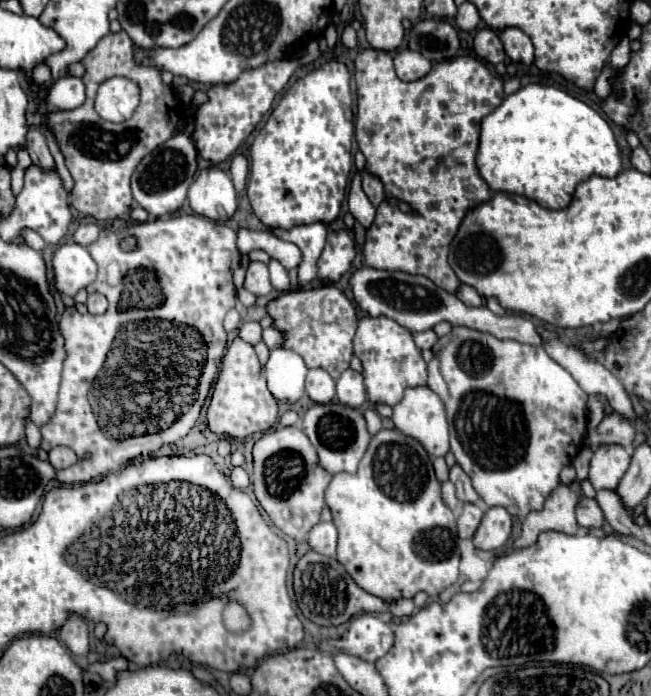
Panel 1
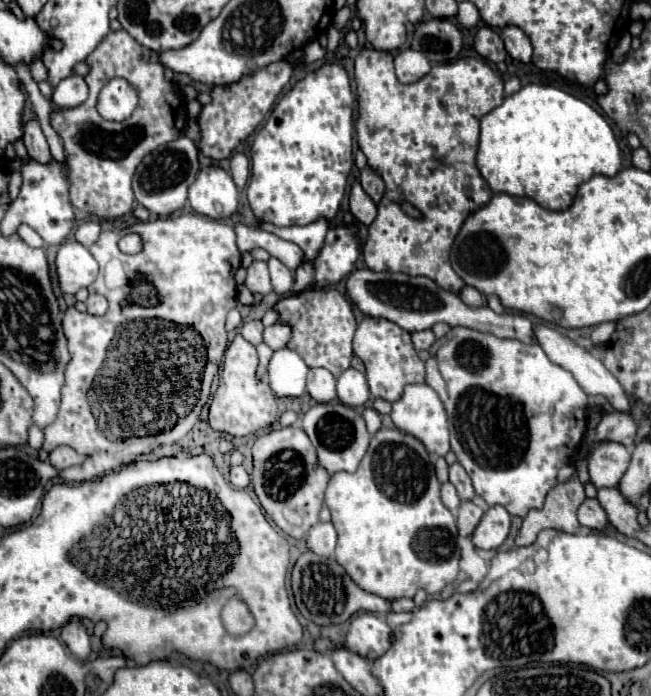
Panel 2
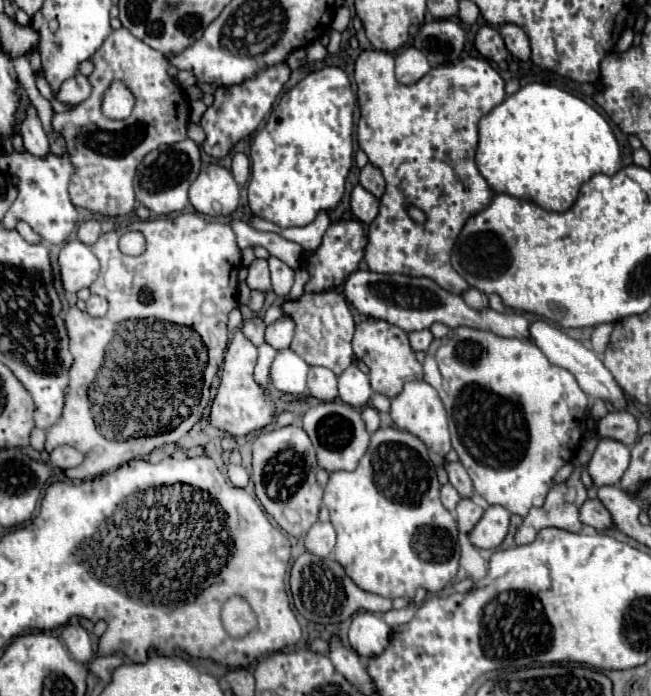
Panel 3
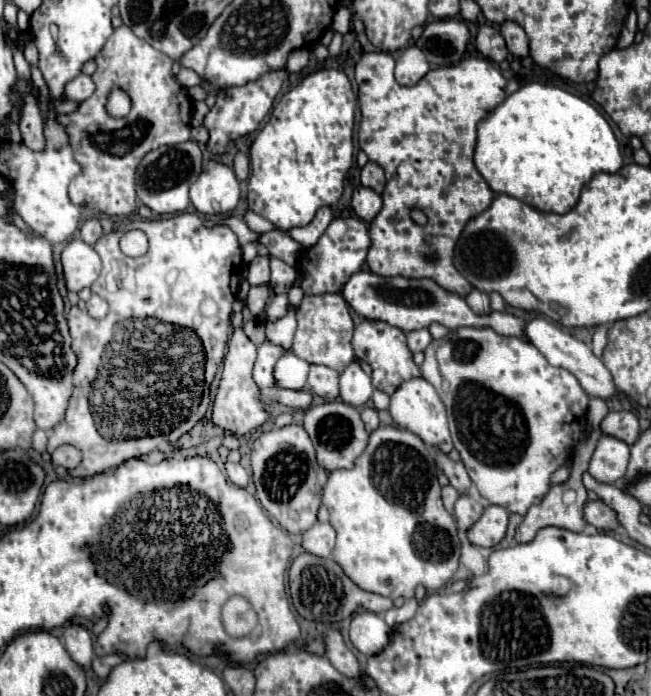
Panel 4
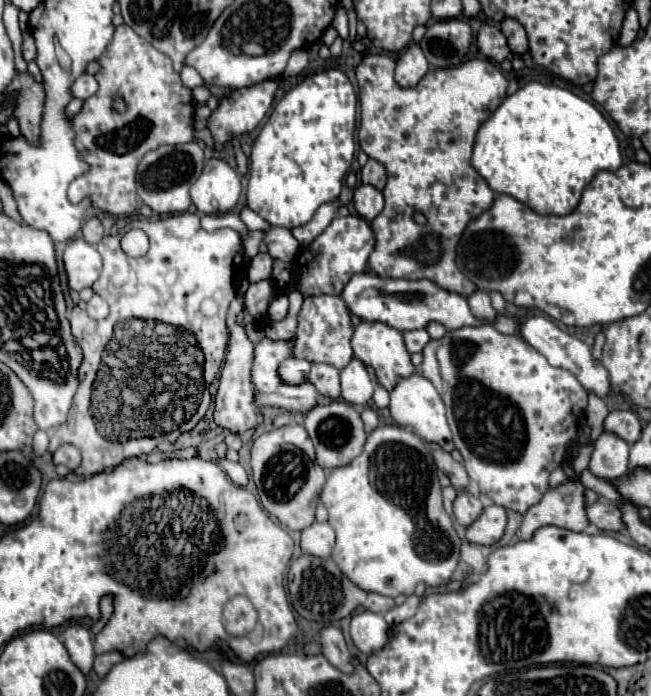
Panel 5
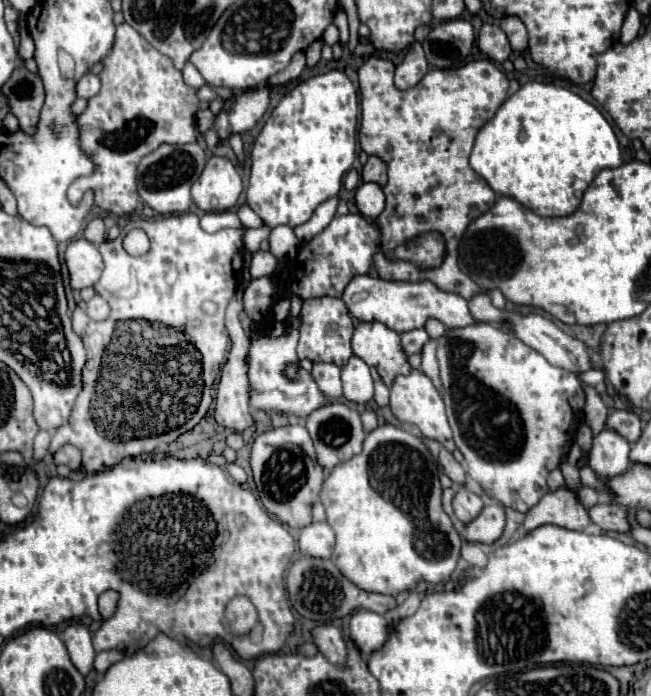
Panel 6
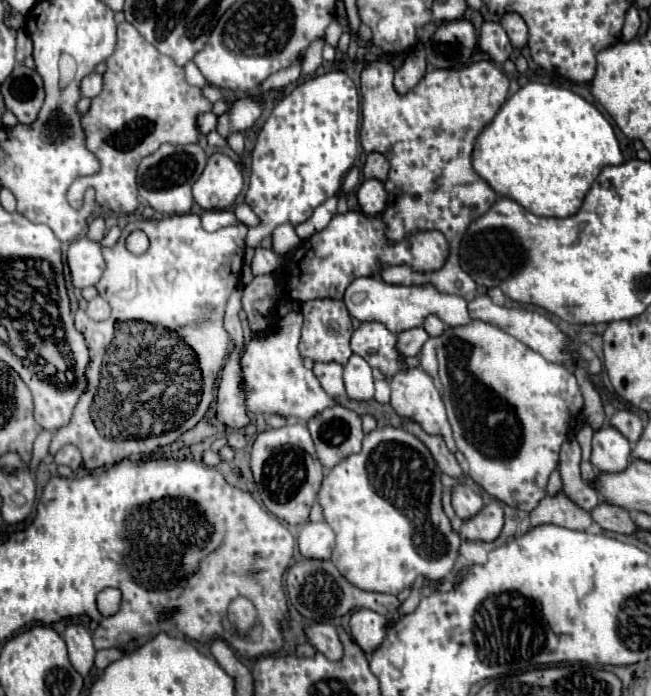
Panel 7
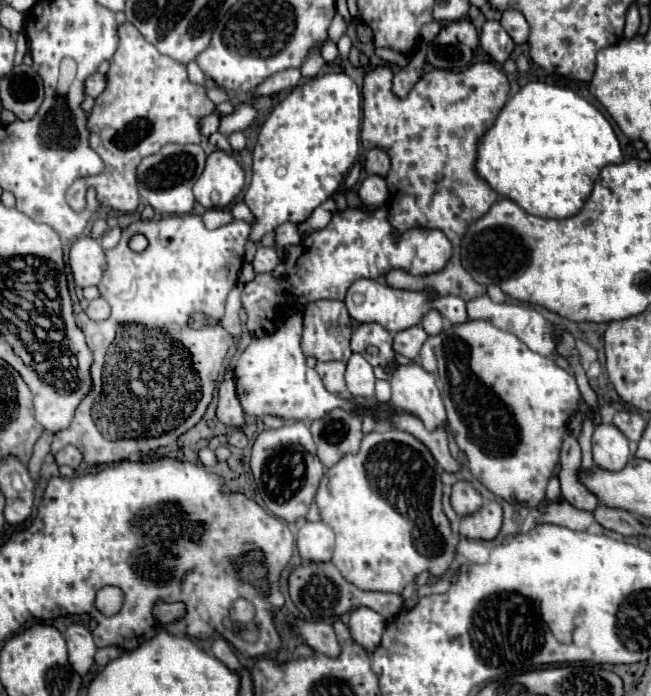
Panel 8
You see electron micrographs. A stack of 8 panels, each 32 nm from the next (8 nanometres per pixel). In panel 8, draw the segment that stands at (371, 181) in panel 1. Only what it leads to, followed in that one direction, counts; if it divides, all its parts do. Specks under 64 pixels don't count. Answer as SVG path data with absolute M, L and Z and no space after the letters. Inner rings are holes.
M370 148L366 152L366 172L368 174L380 174L386 176L390 170L388 154L382 148Z

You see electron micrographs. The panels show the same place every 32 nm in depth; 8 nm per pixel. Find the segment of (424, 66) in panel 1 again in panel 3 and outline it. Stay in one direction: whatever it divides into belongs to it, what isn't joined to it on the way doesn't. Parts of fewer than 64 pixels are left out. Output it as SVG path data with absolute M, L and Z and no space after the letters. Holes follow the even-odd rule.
M404 48L396 56L396 80L400 84L414 84L430 70L426 56L416 48Z

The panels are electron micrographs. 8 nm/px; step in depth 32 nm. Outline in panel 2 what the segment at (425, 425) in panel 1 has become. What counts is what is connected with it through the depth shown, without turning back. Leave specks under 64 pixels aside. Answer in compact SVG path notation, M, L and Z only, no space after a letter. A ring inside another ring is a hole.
M406 384L402 398L392 402L390 416L392 416L392 422L396 424L398 430L416 436L420 442L424 442L424 446L430 454L444 456L450 450L446 410L444 410L444 404L438 398L436 390L432 390L428 384Z

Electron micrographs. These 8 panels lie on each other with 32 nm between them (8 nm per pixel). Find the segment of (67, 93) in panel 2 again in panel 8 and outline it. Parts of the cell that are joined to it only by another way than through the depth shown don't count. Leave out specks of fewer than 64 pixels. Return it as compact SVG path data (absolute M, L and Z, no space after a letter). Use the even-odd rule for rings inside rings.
M94 74L86 80L86 94L88 96L100 96L100 92L104 92L106 88L106 76L104 74Z

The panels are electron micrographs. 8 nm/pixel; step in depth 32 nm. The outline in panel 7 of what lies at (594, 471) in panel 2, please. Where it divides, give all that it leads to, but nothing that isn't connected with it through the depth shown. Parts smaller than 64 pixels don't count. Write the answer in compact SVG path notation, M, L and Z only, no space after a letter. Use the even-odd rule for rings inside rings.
M602 426L592 438L592 464L598 472L622 472L630 460L628 440L612 426Z

